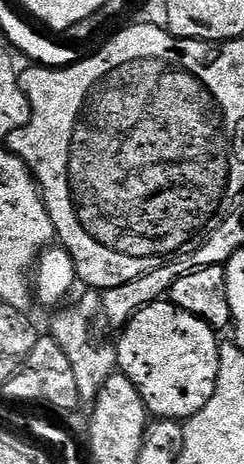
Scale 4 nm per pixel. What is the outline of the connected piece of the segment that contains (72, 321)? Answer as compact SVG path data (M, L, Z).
M88 289L87 295L80 302L75 302L72 306L59 308L54 311L51 318L50 337L61 344L65 352L65 357L69 360L69 365L73 367L73 377L77 380L77 392L84 403L94 403L95 397L101 392L105 380L117 370L117 350L114 345L111 346L101 339L95 338L91 329L95 326L95 321L100 321L103 313L103 299L100 291Z

